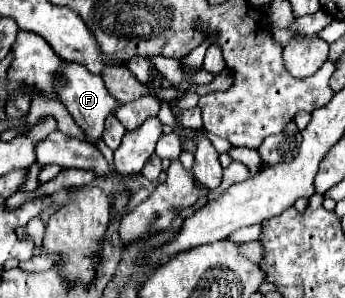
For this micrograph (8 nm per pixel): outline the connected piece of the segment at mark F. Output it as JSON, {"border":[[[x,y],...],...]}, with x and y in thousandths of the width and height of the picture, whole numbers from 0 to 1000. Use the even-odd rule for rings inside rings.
{"border":[[[188,211],[183,252],[188,252],[188,279],[183,279],[177,305],[171,305],[171,326],[177,326],[183,352],[194,359],[194,372],[206,379],[206,393],[217,399],[217,413],[223,413],[223,419],[235,426],[235,440],[246,446],[252,473],[258,473],[264,487],[275,487],[275,480],[293,466],[304,393],[345,359],[345,352],[339,352],[339,332],[322,326],[322,312],[316,312],[316,299],[304,292],[299,265],[293,265],[287,252],[264,252],[241,218]]]}

